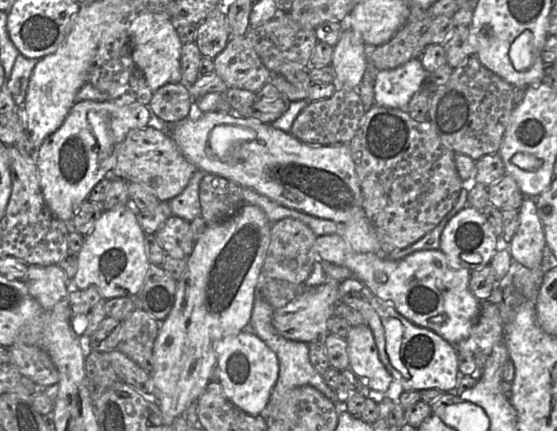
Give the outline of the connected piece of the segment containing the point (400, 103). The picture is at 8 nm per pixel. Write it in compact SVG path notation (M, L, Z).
M414 58L394 69L380 70L375 75L375 104L406 109L413 95L428 81L428 72L420 58Z

